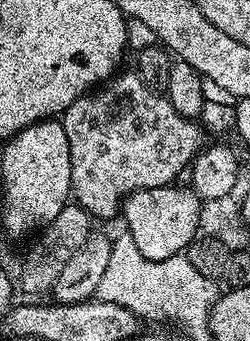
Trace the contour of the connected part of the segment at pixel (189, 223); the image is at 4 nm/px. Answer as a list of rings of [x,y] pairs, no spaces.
[[[163,186],[143,188],[133,192],[123,201],[121,217],[124,217],[127,232],[137,246],[137,251],[150,262],[163,262],[184,252],[199,231],[202,200],[188,186]]]

